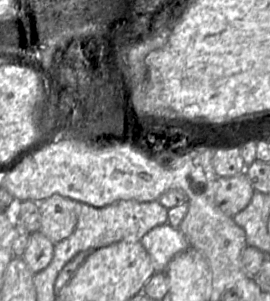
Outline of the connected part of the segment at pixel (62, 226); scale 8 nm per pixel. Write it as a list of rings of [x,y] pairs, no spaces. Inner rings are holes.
[[[59,195],[39,202],[40,232],[54,244],[68,238],[76,228],[80,203]]]

